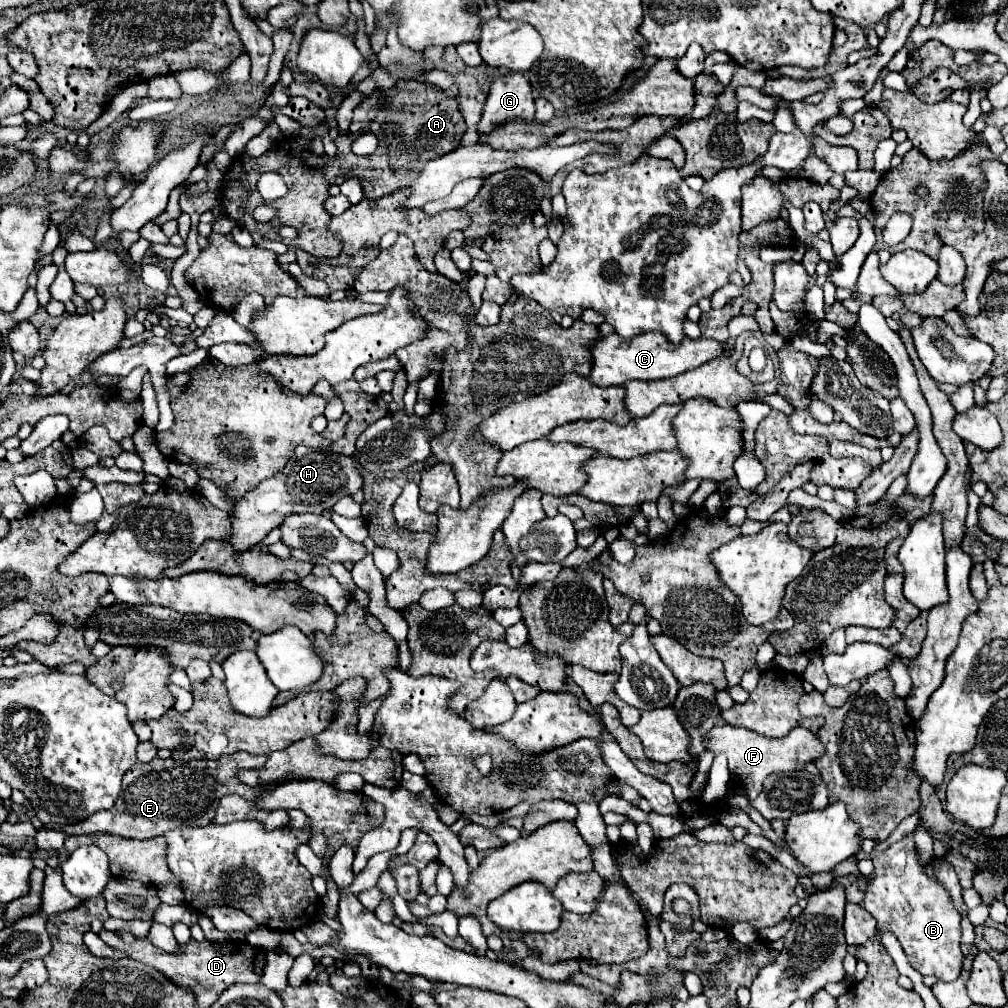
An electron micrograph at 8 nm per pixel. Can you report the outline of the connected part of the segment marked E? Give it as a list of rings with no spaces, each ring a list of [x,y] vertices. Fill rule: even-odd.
[[[247,752],[227,754],[219,760],[189,760],[177,762],[173,758],[153,758],[147,764],[137,762],[125,776],[121,794],[111,810],[101,810],[91,818],[73,826],[45,826],[65,834],[117,834],[125,838],[155,838],[167,830],[183,826],[207,826],[215,818],[217,804],[225,794],[239,794],[247,800],[255,800],[255,790],[273,790],[273,786],[243,786],[235,778],[239,770],[253,770],[263,766],[263,756]]]

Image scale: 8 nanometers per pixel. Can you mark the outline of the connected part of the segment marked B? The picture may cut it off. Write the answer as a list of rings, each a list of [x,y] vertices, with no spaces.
[[[907,836],[901,842],[893,844],[891,848],[887,848],[883,854],[873,858],[875,864],[875,874],[867,886],[867,894],[865,894],[865,910],[873,914],[873,918],[877,918],[877,926],[879,930],[889,930],[897,936],[899,944],[903,946],[911,966],[921,972],[923,976],[937,976],[939,980],[957,980],[961,974],[961,962],[963,962],[963,954],[959,948],[959,940],[961,940],[961,916],[955,912],[951,898],[947,898],[947,890],[933,878],[927,878],[923,872],[923,866],[919,864],[917,858],[917,850],[915,850],[915,842]]]

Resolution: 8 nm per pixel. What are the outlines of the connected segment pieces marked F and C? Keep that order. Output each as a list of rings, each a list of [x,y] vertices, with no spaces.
[[[729,724],[715,726],[705,740],[705,748],[709,748],[713,754],[725,754],[729,760],[729,768],[737,770],[735,780],[741,782],[741,786],[747,790],[749,800],[753,800],[759,790],[763,788],[763,780],[771,772],[791,772],[791,770],[803,770],[807,762],[815,762],[825,754],[825,746],[819,742],[819,738],[809,732],[807,728],[797,726],[783,738],[765,738],[761,734],[755,734],[747,728],[735,728]]]
[[[617,334],[603,336],[597,340],[591,348],[593,352],[593,370],[591,370],[591,382],[597,386],[613,386],[613,384],[625,384],[629,380],[661,380],[671,378],[677,374],[683,374],[687,370],[699,368],[701,364],[715,360],[727,350],[725,342],[717,340],[705,340],[697,338],[691,340],[683,336],[683,342],[679,346],[671,346],[663,334],[641,334],[639,338],[619,338]]]

